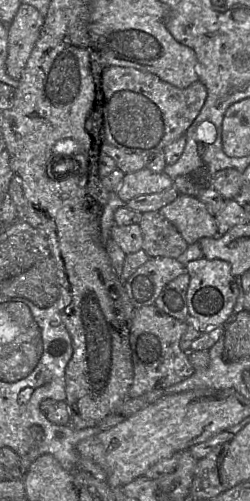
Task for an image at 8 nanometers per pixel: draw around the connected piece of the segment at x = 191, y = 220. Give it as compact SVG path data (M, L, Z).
M179 195L159 212L176 227L188 245L218 234L215 216L196 197Z

